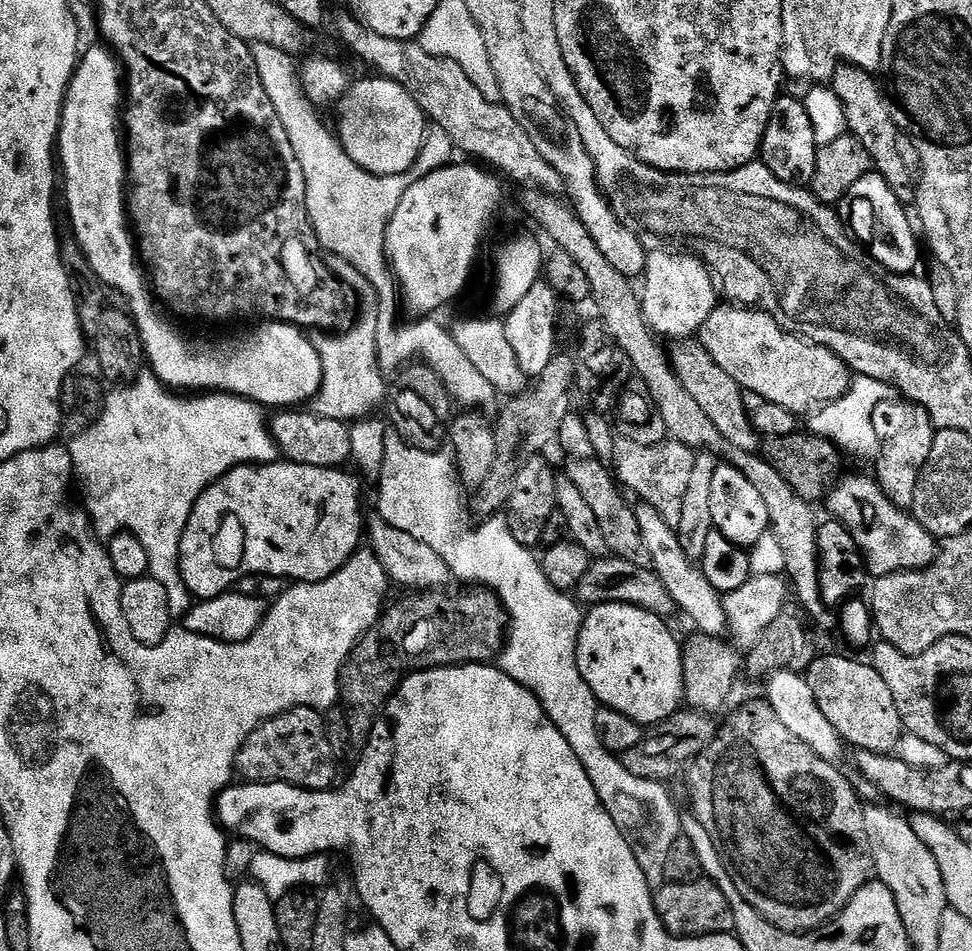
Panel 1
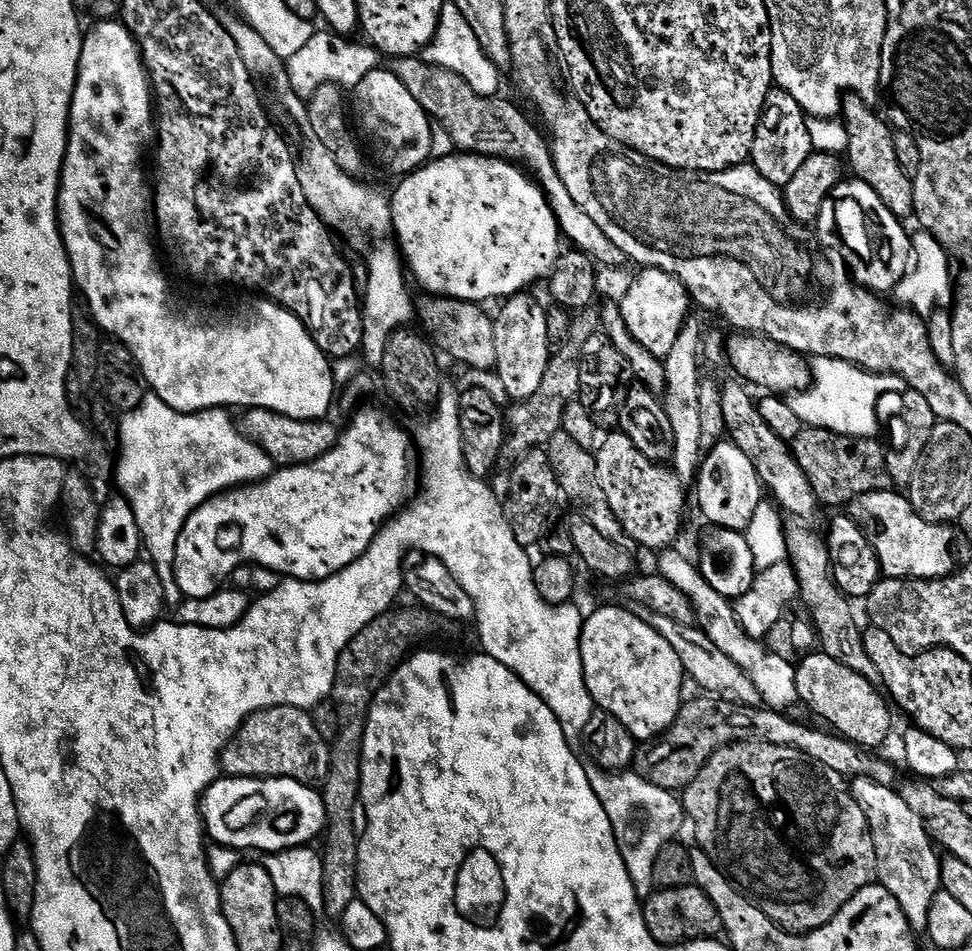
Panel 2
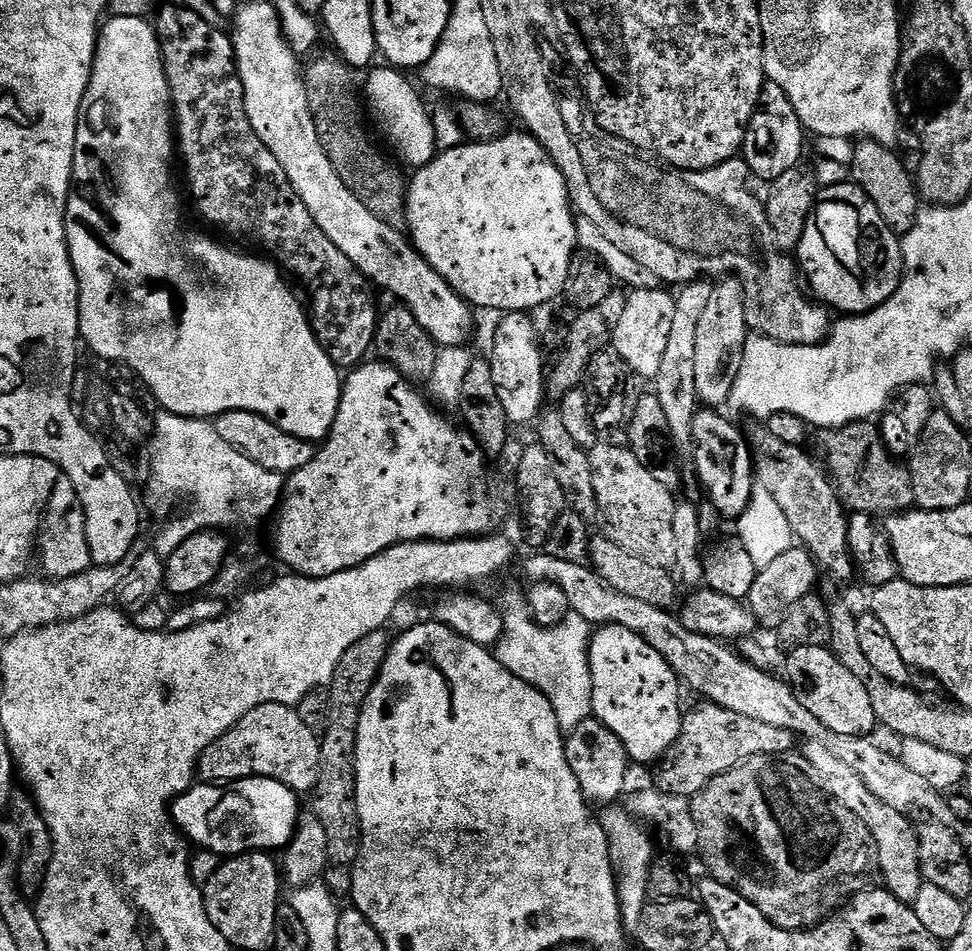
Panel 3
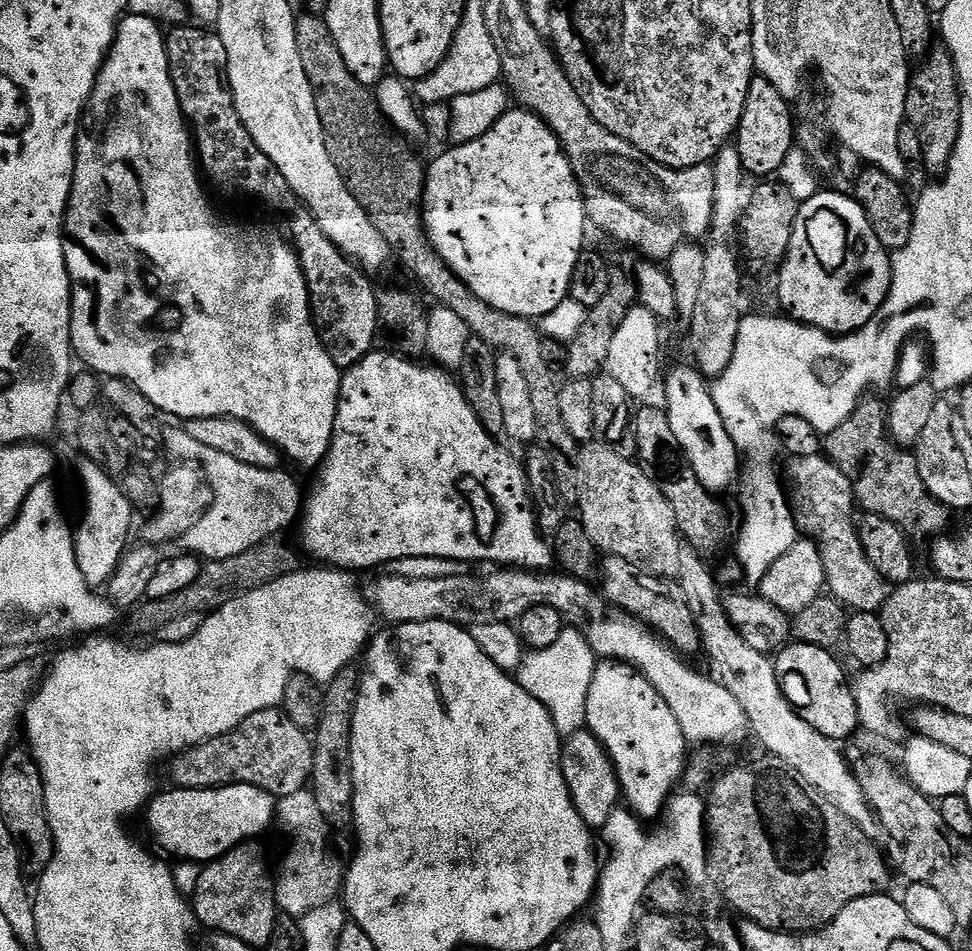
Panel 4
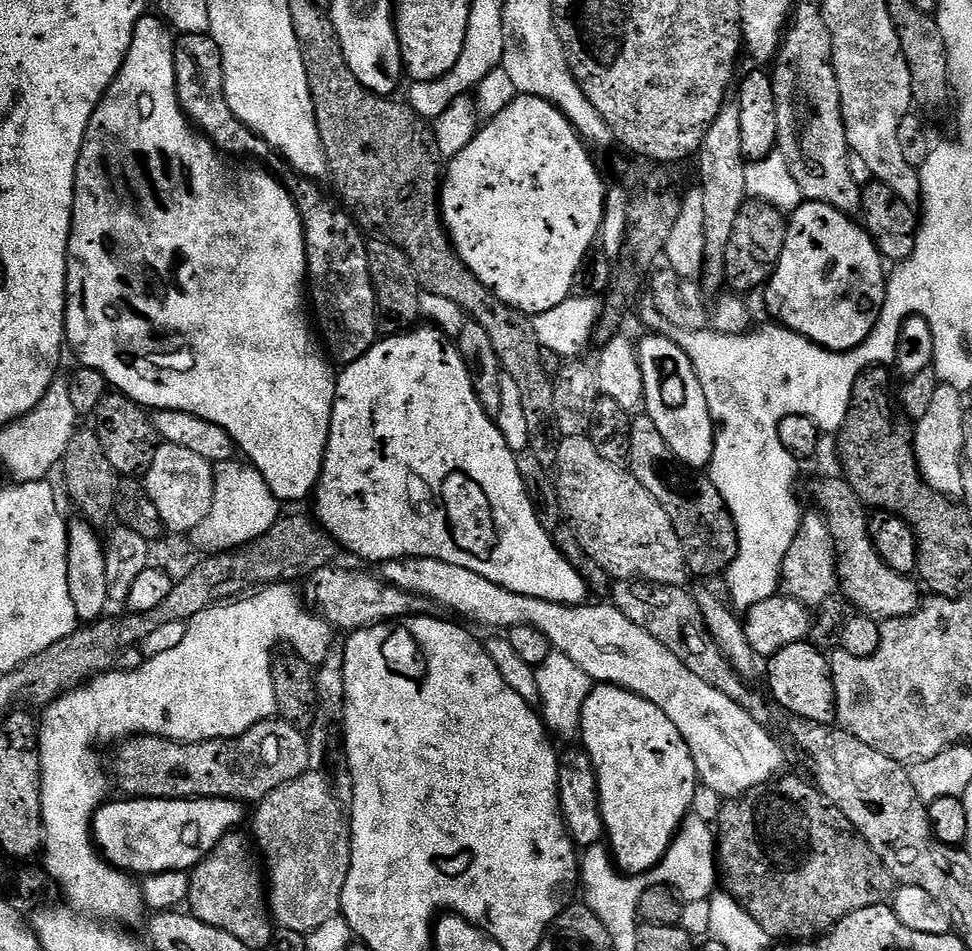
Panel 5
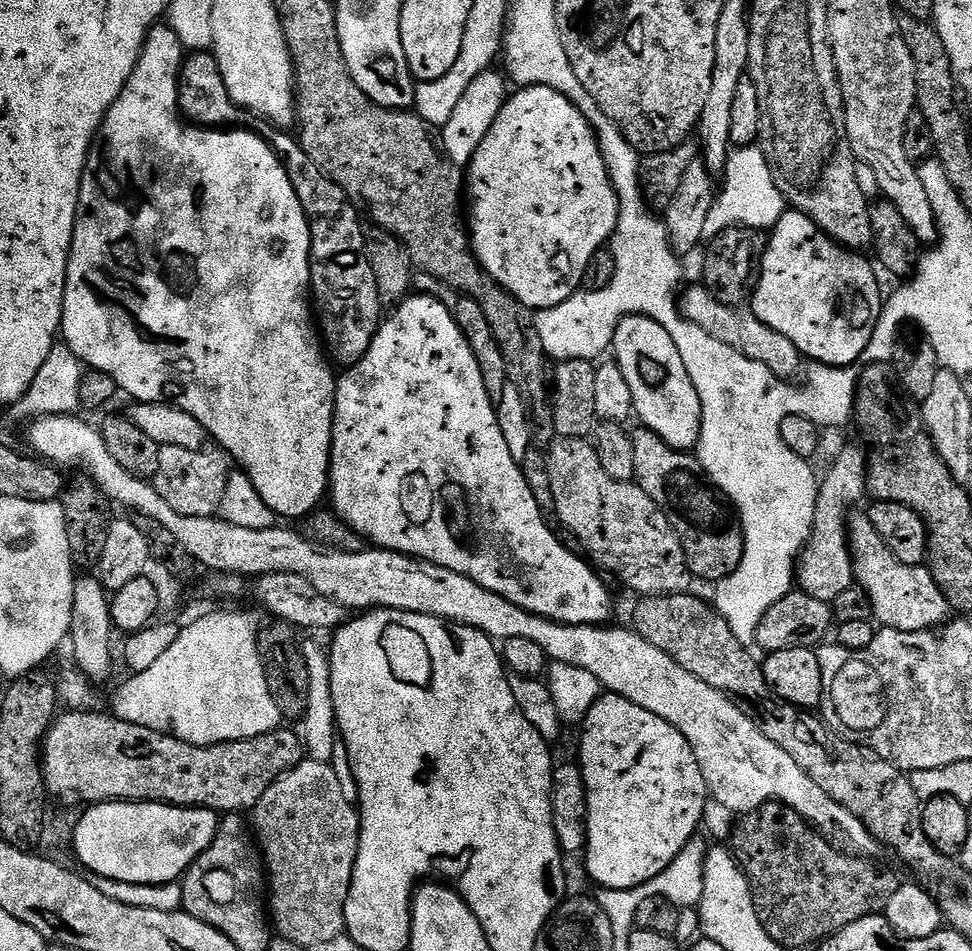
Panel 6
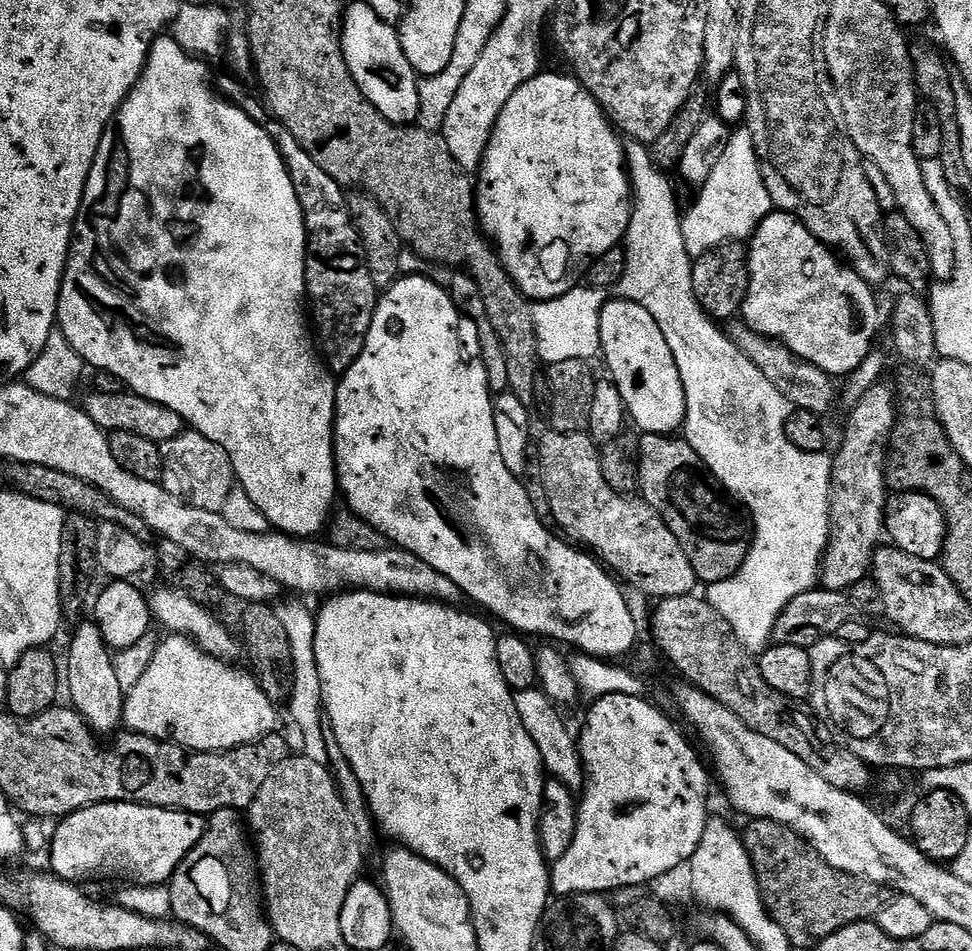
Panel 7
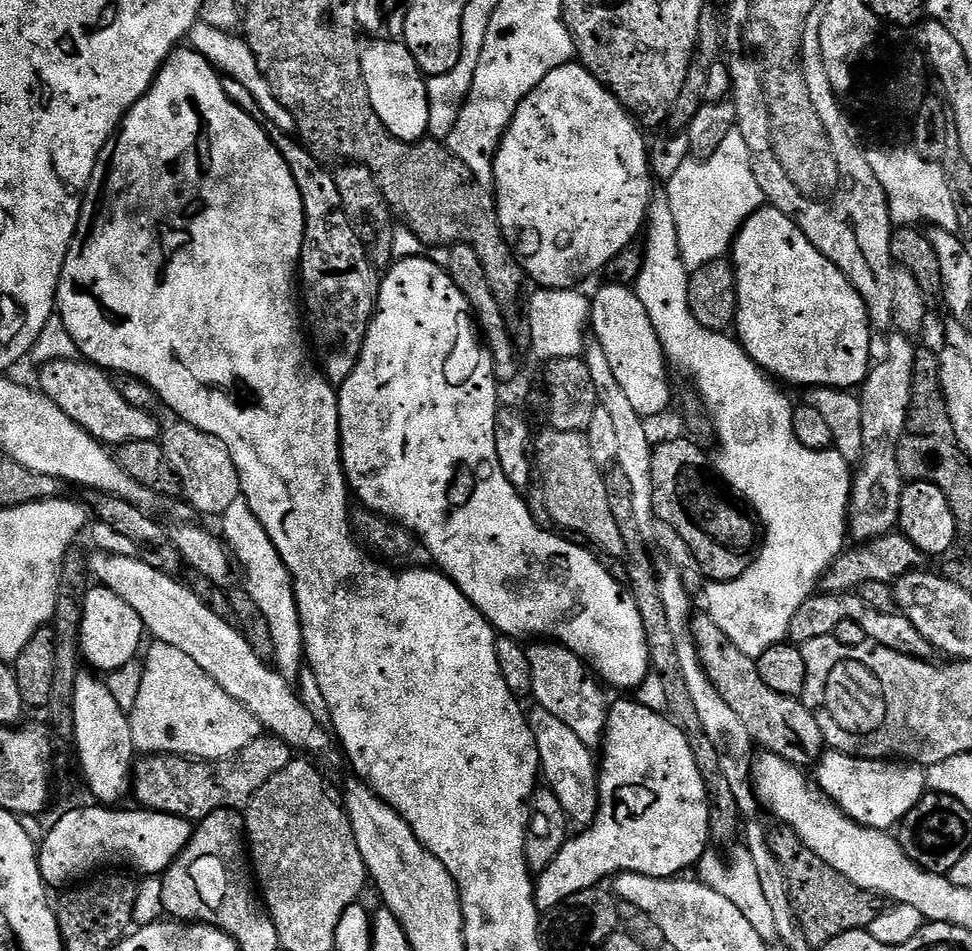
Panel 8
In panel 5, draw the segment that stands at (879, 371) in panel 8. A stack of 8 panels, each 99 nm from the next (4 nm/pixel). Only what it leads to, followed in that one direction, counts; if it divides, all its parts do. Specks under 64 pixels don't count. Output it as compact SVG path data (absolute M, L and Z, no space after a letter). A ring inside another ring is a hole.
M805 511L801 515L798 534L794 542L790 542L790 550L786 550L786 558L780 567L780 588L810 610L815 610L822 602L826 602L826 598L837 595L838 577L836 547L828 524L824 521L824 513L811 511Z

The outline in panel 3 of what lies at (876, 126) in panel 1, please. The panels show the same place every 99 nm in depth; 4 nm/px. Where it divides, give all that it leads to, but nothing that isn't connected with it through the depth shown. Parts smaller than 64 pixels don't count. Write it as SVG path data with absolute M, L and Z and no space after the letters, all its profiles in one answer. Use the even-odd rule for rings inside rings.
M861 139L853 150L850 180L864 191L866 198L870 198L874 206L878 206L882 222L886 222L886 226L890 226L892 232L903 234L914 226L916 213L922 208L918 184L913 173L905 170L903 160L889 145L880 144L877 140Z

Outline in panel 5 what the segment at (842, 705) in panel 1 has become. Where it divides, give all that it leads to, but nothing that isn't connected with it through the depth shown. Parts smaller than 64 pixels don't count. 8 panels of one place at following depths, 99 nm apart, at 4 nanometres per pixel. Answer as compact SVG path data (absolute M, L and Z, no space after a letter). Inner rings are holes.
M805 642L786 646L786 650L778 650L778 654L771 657L766 684L772 687L771 699L777 705L780 703L786 711L793 712L793 717L827 725L836 720L832 666L829 657L815 644Z

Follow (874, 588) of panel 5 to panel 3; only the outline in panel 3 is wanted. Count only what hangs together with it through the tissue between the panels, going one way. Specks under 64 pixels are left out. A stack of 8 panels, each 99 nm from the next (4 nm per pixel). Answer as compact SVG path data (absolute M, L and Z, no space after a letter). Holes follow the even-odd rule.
M756 426L750 432L750 447L755 475L758 477L763 491L786 514L786 522L790 522L793 537L816 560L821 569L833 572L840 580L848 580L854 576L852 555L848 549L848 517L849 513L840 501L832 477L815 459L804 453L805 449L799 444L782 442L770 434L766 426Z

